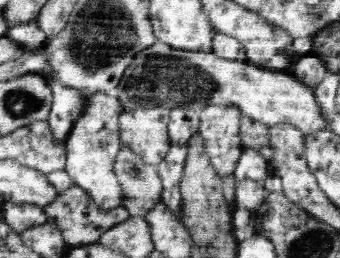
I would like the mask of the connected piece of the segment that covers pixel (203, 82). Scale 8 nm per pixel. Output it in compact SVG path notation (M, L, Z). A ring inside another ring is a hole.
M157 39L133 54L119 85L114 89L124 110L128 107L163 107L167 109L169 147L156 166L161 182L161 197L177 214L182 215L179 184L185 161L186 141L198 131L199 112L210 106L235 108L242 117L267 126L292 123L304 134L323 130L323 122L314 102L313 91L297 81L291 72L256 65L256 63L226 59L214 51L174 47Z

